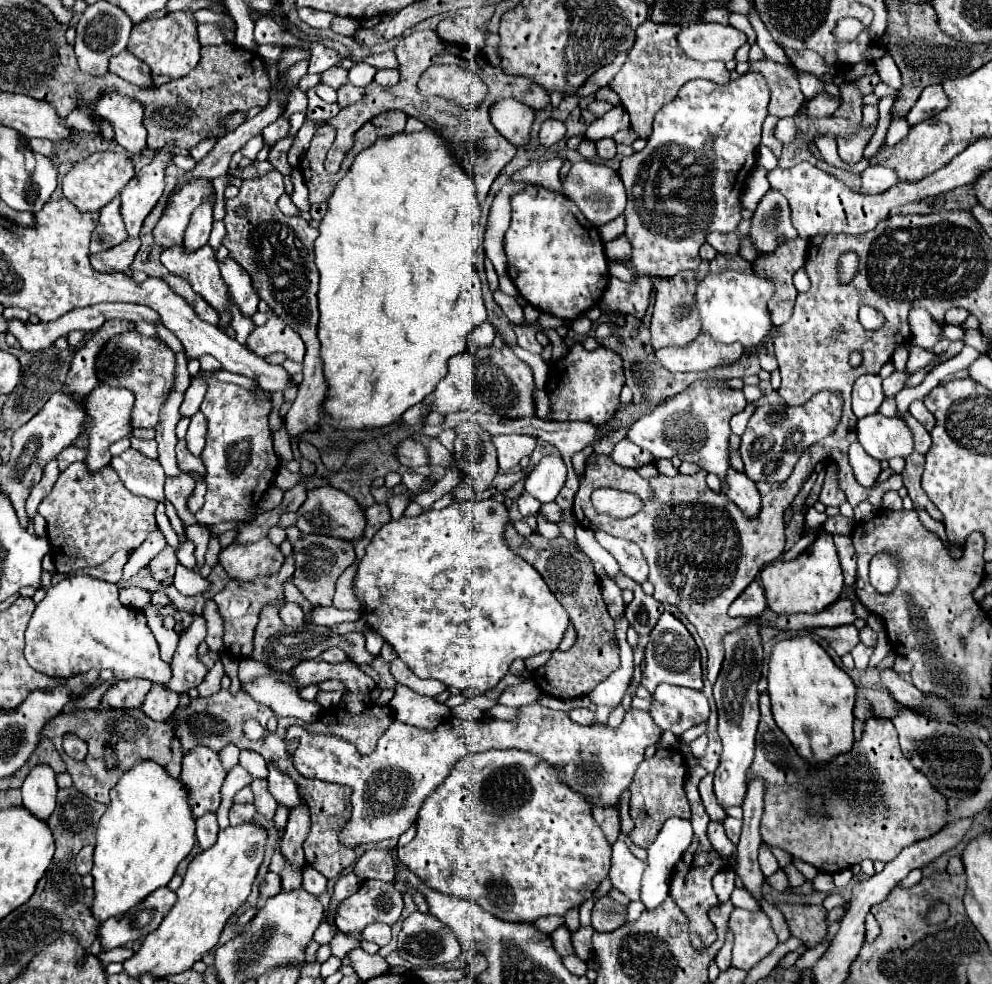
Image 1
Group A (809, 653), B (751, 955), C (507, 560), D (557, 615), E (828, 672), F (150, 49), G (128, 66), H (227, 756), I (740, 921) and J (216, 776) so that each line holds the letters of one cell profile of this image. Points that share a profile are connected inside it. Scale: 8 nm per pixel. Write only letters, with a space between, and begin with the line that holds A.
A E
B I
C D
F
G
H
J

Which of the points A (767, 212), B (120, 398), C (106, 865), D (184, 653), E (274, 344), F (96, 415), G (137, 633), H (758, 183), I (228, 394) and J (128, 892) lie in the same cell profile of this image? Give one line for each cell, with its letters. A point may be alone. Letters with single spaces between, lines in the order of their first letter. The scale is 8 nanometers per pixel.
A
B F
C J
D
E
G
H
I

